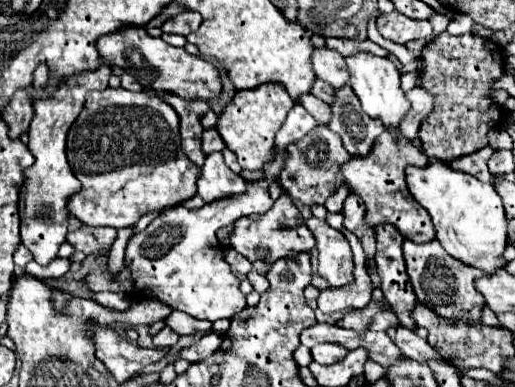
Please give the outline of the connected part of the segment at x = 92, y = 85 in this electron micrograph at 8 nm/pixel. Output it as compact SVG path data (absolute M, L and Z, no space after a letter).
M106 63L100 65L98 71L80 73L70 77L56 93L54 99L34 101L34 119L30 125L30 141L28 149L34 155L34 165L24 169L24 183L20 189L18 215L20 215L20 235L22 245L34 255L34 261L40 265L48 265L58 255L58 247L66 241L68 227L68 201L80 189L80 181L74 177L68 161L66 161L66 135L70 125L76 121L78 113L84 107L86 95L90 91L102 91L108 87L110 67Z

